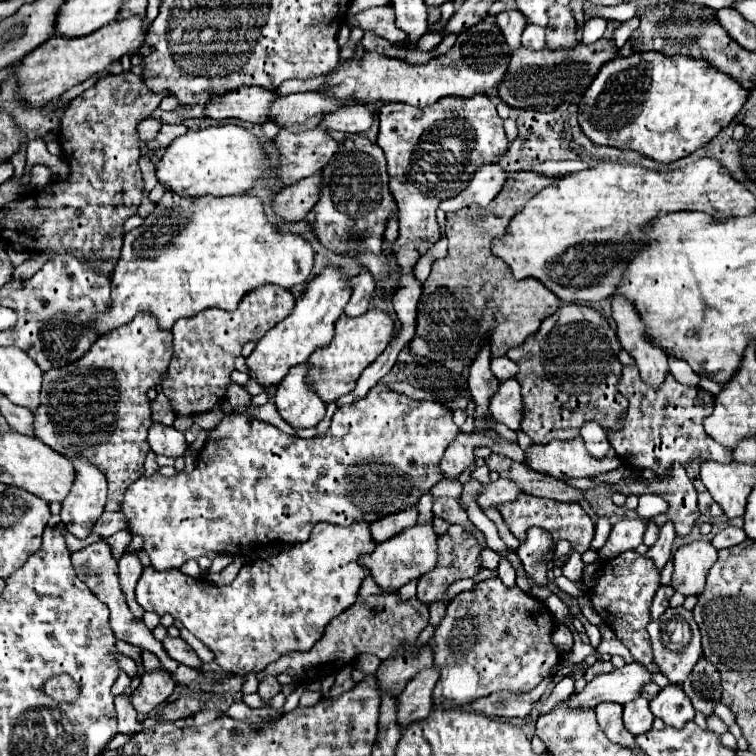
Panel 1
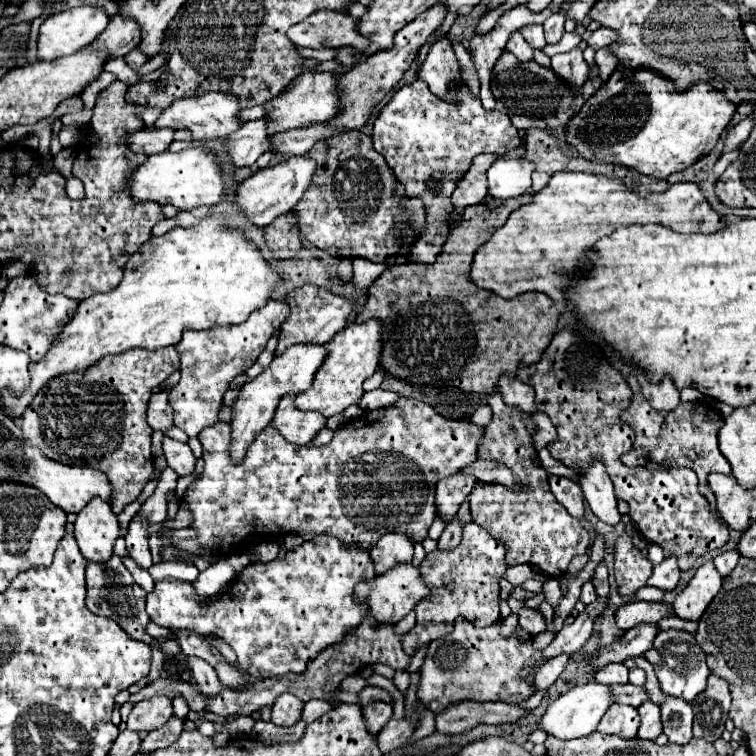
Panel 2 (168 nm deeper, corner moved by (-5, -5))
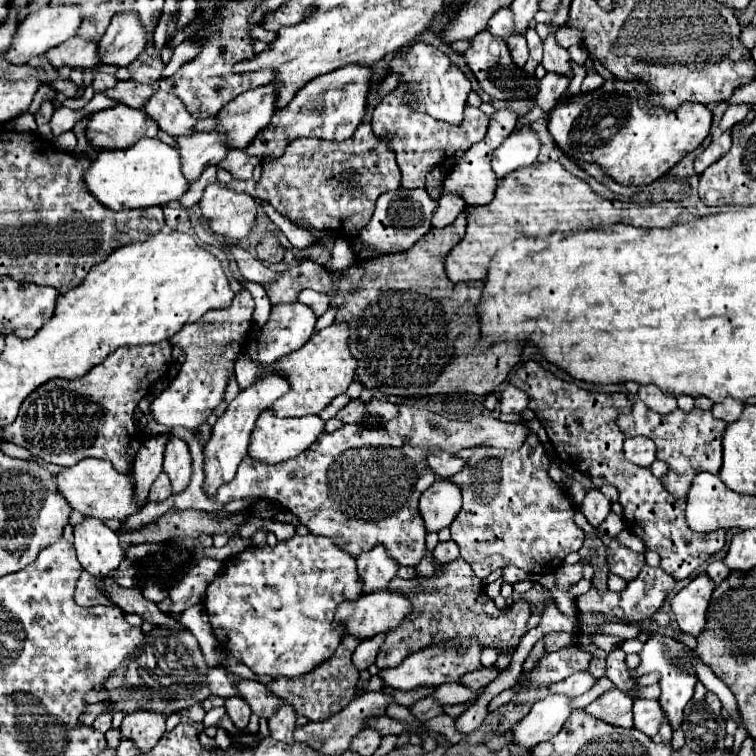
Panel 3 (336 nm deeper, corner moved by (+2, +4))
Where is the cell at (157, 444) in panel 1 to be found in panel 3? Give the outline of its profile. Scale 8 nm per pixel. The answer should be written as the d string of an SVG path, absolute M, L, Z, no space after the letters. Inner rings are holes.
M175 436L169 438L165 446L163 472L169 476L175 494L187 488L191 478L191 454L187 444L181 438L175 438Z

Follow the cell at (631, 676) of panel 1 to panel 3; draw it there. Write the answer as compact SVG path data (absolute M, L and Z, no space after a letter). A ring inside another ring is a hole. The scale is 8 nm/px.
M549 694L547 698L535 702L531 712L511 728L515 734L515 742L525 748L533 748L543 740L551 740L561 732L571 712L573 704L569 696Z

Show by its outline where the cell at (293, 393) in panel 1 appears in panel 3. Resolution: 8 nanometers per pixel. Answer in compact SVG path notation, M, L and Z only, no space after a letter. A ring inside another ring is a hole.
M267 408L257 418L255 430L251 434L249 454L265 464L289 460L293 456L299 456L303 450L307 450L319 438L319 434L323 434L323 426L325 426L325 422L315 414L307 414L307 416L299 416L299 418L279 418L279 416L275 416L275 412L271 408Z

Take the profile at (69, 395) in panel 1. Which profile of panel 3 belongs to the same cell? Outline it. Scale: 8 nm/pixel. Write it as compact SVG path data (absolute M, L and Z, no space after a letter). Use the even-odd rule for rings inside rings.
M167 340L159 344L147 344L147 346L123 346L123 348L117 348L101 364L93 366L85 376L77 380L53 378L41 384L37 390L31 392L31 396L23 400L17 420L5 428L3 438L7 442L27 448L33 456L51 464L73 466L81 458L93 456L93 458L109 460L117 472L129 474L145 438L143 434L139 434L139 428L133 420L133 412L141 402L141 398L149 392L151 384L161 376L165 376L169 360L171 360L171 344Z

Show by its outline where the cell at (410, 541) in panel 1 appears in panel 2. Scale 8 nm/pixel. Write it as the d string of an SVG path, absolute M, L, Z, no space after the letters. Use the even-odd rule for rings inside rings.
M400 565L380 577L358 583L354 589L354 595L358 599L356 603L368 605L368 611L372 613L372 617L376 621L382 621L384 625L396 625L400 619L404 619L416 607L416 603L420 603L420 599L426 599L428 587L424 585L422 575L414 565Z

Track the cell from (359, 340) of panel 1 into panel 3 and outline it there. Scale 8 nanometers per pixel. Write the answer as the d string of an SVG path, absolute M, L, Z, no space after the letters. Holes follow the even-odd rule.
M335 322L329 328L323 328L309 338L307 344L303 344L293 354L287 354L285 358L277 360L275 364L263 368L265 370L285 370L285 376L289 378L291 390L281 400L273 402L273 412L277 416L305 416L305 414L319 414L325 410L337 394L343 394L349 384L355 378L357 360L353 358L349 350L349 324Z

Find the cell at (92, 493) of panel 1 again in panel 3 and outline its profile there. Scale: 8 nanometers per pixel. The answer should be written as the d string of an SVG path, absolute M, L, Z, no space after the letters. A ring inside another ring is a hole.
M83 516L83 520L73 528L73 536L77 560L89 574L105 576L125 558L119 546L119 534L99 518Z

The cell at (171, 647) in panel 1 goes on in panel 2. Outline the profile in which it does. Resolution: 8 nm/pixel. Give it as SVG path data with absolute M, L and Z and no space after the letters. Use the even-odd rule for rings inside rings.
M188 657L188 663L190 663L190 669L192 669L192 677L194 677L196 685L200 687L200 691L206 697L218 695L222 685L220 685L220 681L216 677L216 671L208 663L202 663L198 657Z

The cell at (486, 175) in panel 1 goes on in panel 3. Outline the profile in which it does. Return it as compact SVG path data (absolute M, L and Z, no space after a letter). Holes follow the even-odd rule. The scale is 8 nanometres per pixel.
M525 124L517 134L511 134L495 152L491 158L493 172L497 178L505 178L511 172L517 172L519 168L531 166L537 160L539 154L539 140L535 132Z

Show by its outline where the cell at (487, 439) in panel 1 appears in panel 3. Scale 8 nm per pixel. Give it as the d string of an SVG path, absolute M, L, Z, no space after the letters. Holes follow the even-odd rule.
M447 478L435 480L421 494L419 512L429 532L439 532L441 528L449 526L459 510L461 510L461 488Z

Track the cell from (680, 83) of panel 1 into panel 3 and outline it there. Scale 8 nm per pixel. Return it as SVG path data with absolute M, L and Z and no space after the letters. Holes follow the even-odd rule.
M605 80L597 90L557 104L549 114L549 132L567 156L597 162L619 184L643 186L693 152L707 138L711 122L713 112L705 104L683 102L677 110L665 110L649 102L645 84L635 92L635 82Z

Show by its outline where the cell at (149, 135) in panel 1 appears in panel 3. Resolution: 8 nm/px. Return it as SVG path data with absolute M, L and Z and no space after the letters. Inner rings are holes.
M159 90L157 94L153 94L153 98L149 98L149 102L145 102L143 110L157 122L161 130L175 138L189 136L195 132L197 118L173 94Z

